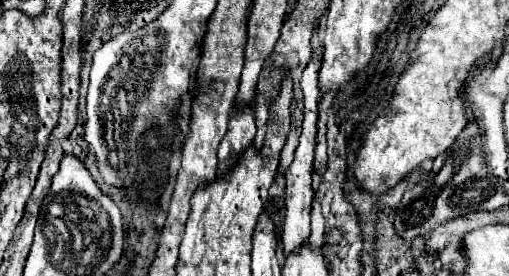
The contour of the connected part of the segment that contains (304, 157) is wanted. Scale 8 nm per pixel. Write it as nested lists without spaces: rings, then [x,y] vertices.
[[[315,32],[313,36],[313,58],[309,60],[307,68],[303,70],[301,88],[303,88],[303,100],[305,100],[305,118],[303,118],[303,132],[299,136],[299,146],[295,150],[295,160],[291,162],[289,170],[285,172],[285,220],[283,220],[283,234],[281,234],[281,246],[285,256],[293,252],[301,242],[309,236],[309,210],[313,200],[313,188],[311,188],[311,172],[313,172],[313,152],[315,152],[315,134],[317,134],[317,106],[319,106],[319,88],[317,88],[317,72],[319,72],[319,52],[321,52],[321,40]]]

